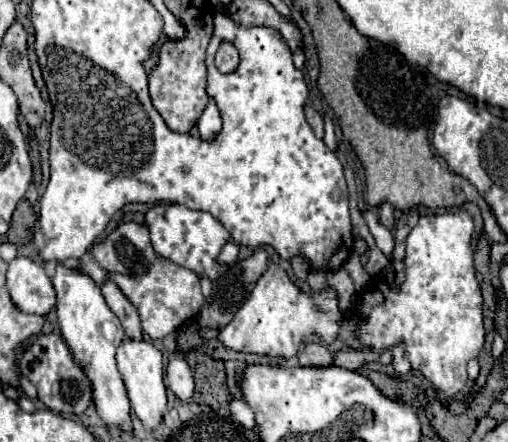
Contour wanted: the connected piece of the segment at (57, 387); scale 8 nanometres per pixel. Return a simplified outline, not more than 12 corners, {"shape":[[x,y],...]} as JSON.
{"shape":[[59,334],[23,352],[21,374],[55,414],[81,416],[93,386]]}

